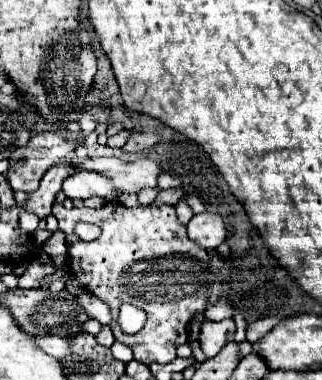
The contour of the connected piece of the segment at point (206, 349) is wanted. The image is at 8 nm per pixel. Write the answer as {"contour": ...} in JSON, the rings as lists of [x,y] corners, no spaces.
{"contour":[[[204,318],[200,326],[200,348],[208,358],[214,358],[234,338],[234,320],[212,322]]]}

